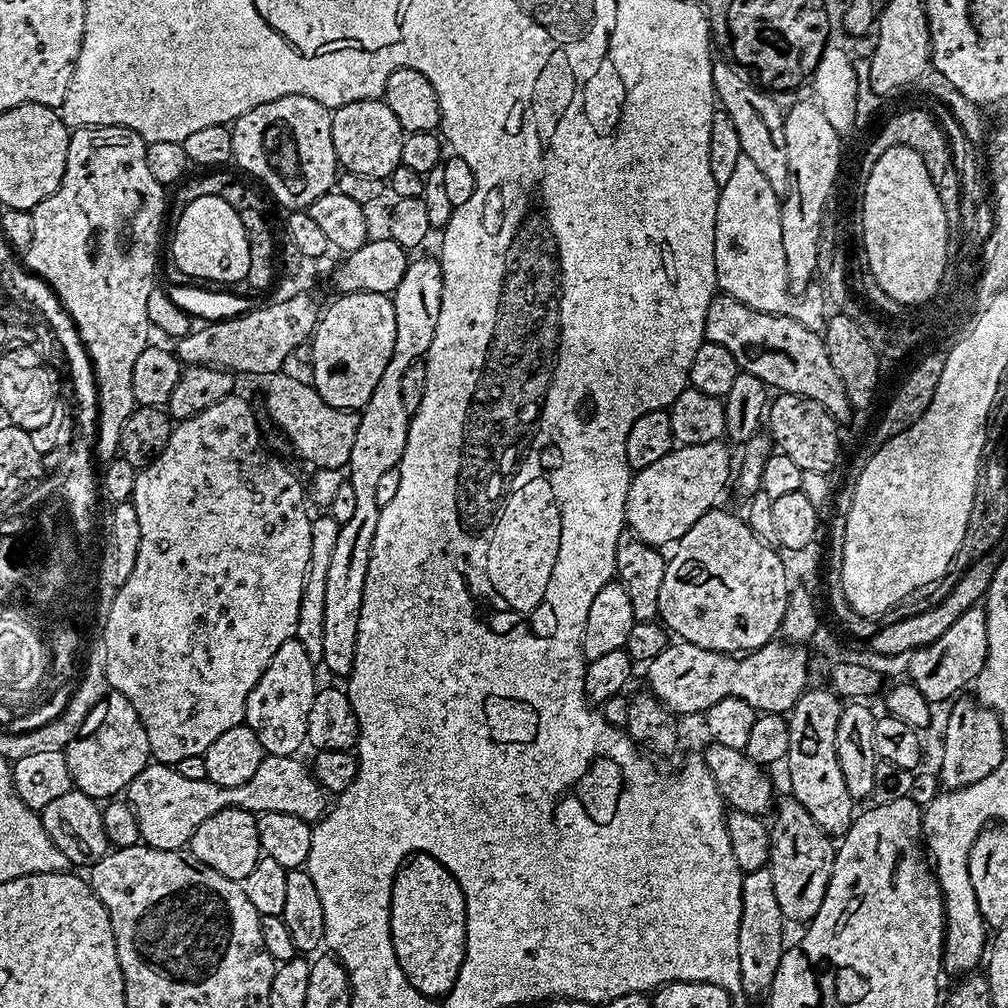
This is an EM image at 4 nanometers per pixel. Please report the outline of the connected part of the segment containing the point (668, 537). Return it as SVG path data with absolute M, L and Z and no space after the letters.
M723 439L701 444L685 444L673 447L671 452L658 458L658 462L650 462L650 466L639 469L633 475L626 498L624 518L627 527L635 536L642 538L642 542L653 546L672 546L685 539L695 529L698 518L717 507L719 500L716 499L723 494L724 487L728 484L728 475L731 472L733 475L734 472L734 456L732 460L731 450L733 451Z

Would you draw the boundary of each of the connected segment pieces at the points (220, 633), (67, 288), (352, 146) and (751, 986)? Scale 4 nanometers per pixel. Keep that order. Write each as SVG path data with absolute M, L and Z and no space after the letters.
M233 394L206 406L197 416L179 421L166 442L166 450L154 462L139 469L134 482L131 504L138 510L138 527L142 529L142 542L138 546L138 562L130 570L130 578L117 590L113 605L107 616L103 617L104 633L102 639L106 646L106 678L111 691L122 694L129 700L130 706L138 710L142 726L146 726L146 738L150 742L151 759L158 764L174 766L182 758L203 756L204 751L226 730L245 723L244 711L250 698L250 690L262 678L270 658L278 654L282 642L296 636L296 626L300 623L300 603L304 593L304 582L308 578L310 566L310 546L312 545L312 521L308 516L309 501L306 488L300 480L279 460L264 449L260 441L260 428L253 405L248 405Z
M119 124L75 129L68 138L66 170L58 190L31 209L34 238L30 238L30 246L23 253L28 263L27 271L45 280L55 292L75 322L84 349L88 351L92 375L96 377L99 408L94 452L104 462L117 459L122 426L126 426L126 418L130 418L138 406L134 398L134 362L138 362L138 354L150 344L146 302L150 302L150 294L158 284L156 251L160 248L166 188L154 174L150 174L150 166L146 163L147 149L148 144L137 132L121 128Z
M383 99L359 100L335 109L332 133L336 162L343 171L384 180L401 164L402 142L406 133L398 118L394 118L394 110L390 110Z
M768 868L744 873L742 882L742 922L738 926L738 962L741 980L749 998L763 997L776 977L780 959L784 957L786 921L774 894L773 879Z

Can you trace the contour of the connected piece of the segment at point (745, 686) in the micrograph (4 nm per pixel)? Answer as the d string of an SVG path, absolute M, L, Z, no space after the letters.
M680 640L669 643L667 648L660 651L658 658L654 658L646 666L649 684L647 687L651 695L677 714L683 714L683 712L688 716L694 715L695 712L703 714L710 706L714 706L714 702L722 702L722 698L742 698L742 702L746 702L760 714L765 712L788 714L810 684L808 656L803 652L804 650L803 647L793 646L787 642L773 642L764 644L752 652L733 654L706 650L697 644Z

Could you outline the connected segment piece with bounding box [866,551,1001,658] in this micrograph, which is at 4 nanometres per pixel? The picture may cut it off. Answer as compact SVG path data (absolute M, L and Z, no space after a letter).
M995 551L988 552L981 560L975 560L973 564L967 565L959 573L957 584L953 586L945 597L942 597L936 604L925 607L923 610L917 610L913 616L904 616L901 620L892 620L889 624L884 624L880 629L873 631L867 637L866 644L871 651L882 655L907 657L916 652L922 646L933 644L966 610L977 607L987 597L988 587L994 578L996 568L1001 562L1001 557Z

